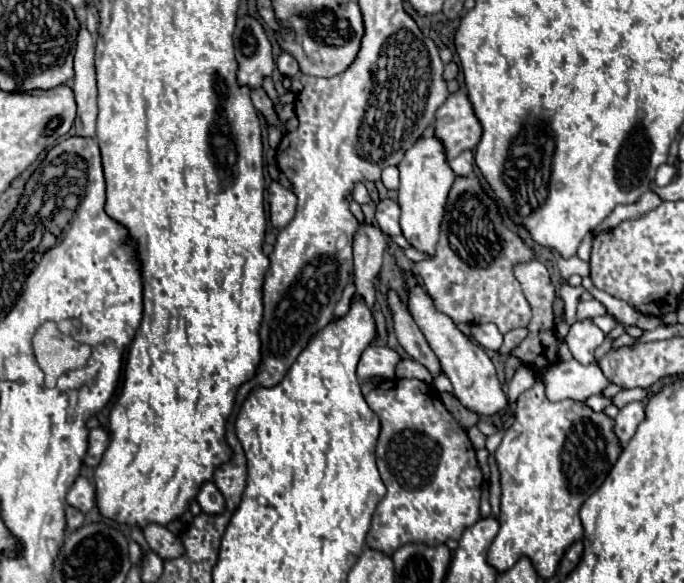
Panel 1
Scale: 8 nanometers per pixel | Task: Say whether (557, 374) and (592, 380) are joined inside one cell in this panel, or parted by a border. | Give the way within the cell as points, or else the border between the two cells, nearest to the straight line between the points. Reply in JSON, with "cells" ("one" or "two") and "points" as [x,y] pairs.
{"cells":"one","points":[[574,378]]}

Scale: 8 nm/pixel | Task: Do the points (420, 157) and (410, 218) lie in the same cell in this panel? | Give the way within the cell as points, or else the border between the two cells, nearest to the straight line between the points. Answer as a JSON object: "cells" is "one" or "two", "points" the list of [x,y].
{"cells":"one","points":[[419,179],[413,218]]}

